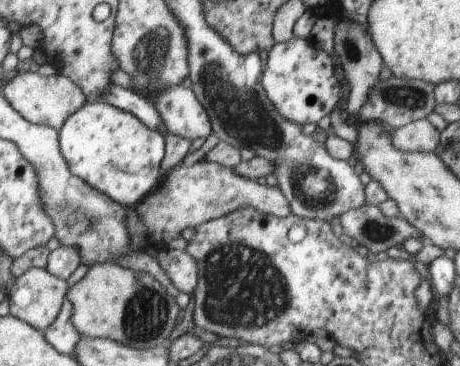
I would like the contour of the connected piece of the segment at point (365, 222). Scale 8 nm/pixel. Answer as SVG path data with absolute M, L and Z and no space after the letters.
M374 205L350 209L336 221L342 226L345 238L350 238L361 249L374 255L402 244L406 238L418 238L422 241L421 234L404 217L385 217Z

